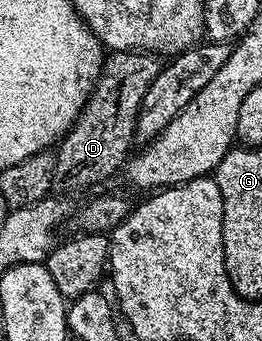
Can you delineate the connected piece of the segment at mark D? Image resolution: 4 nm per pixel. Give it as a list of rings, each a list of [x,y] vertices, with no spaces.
[[[113,51],[104,58],[97,86],[81,108],[73,128],[65,134],[56,150],[53,180],[58,190],[66,189],[61,190],[66,194],[77,193],[80,189],[89,189],[122,172],[131,156],[129,148],[135,145],[143,97],[163,68],[162,62],[157,61],[160,60],[154,54],[140,51]]]

